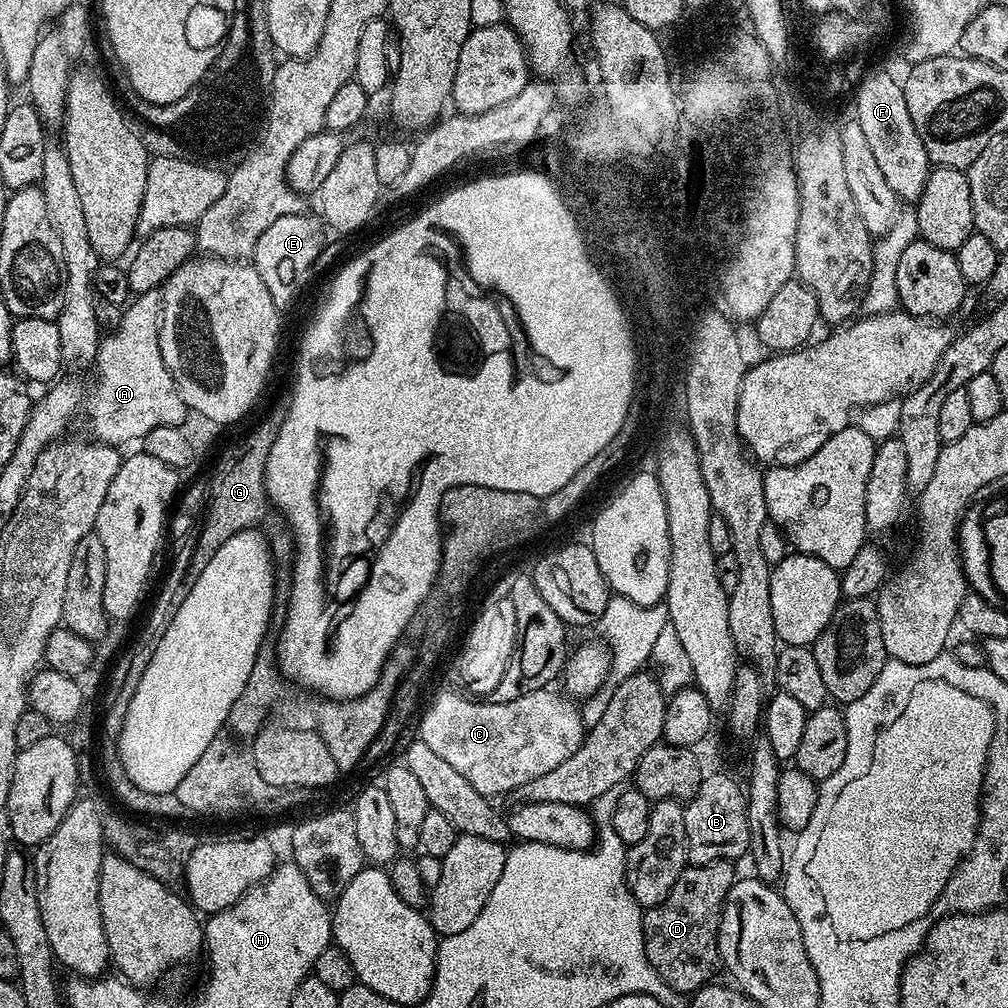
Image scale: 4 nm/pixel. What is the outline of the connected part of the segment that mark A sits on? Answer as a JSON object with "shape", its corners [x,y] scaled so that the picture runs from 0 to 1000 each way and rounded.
{"shape":[[[158,289],[138,291],[122,307],[120,321],[99,338],[95,345],[95,382],[91,385],[91,429],[100,440],[124,442],[130,437],[142,438],[149,427],[157,423],[180,424],[183,416],[188,413],[188,406],[183,401],[181,391],[169,371],[165,367],[165,359],[161,359],[159,346],[159,314],[161,313],[161,294]]]}

